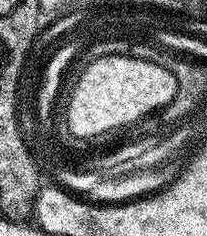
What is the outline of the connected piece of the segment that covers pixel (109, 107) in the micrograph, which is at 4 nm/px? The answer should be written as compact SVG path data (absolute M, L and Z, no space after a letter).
M111 53L87 62L86 70L69 90L74 102L65 102L74 133L97 130L111 132L114 125L122 125L122 121L130 121L138 117L138 113L146 113L146 109L154 111L154 105L170 101L170 93L174 93L174 77L170 77L166 69L158 69L158 65L145 65L134 57L114 57Z

